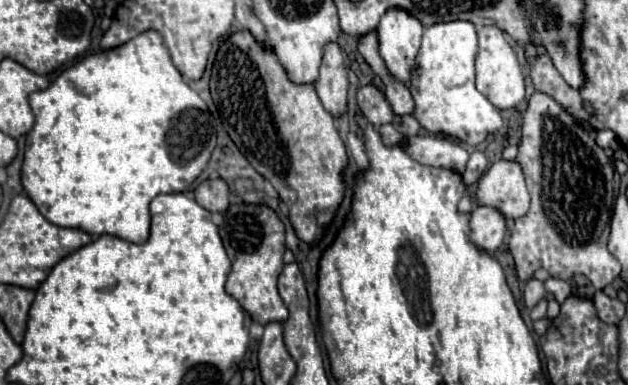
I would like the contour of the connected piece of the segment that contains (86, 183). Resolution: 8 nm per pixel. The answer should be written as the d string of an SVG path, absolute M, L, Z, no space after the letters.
M153 29L131 41L81 57L47 89L29 95L35 125L27 133L23 187L37 209L59 227L83 229L91 235L117 235L131 243L149 239L149 203L161 193L181 193L199 177L215 149L213 117L205 101L175 69L163 37Z

